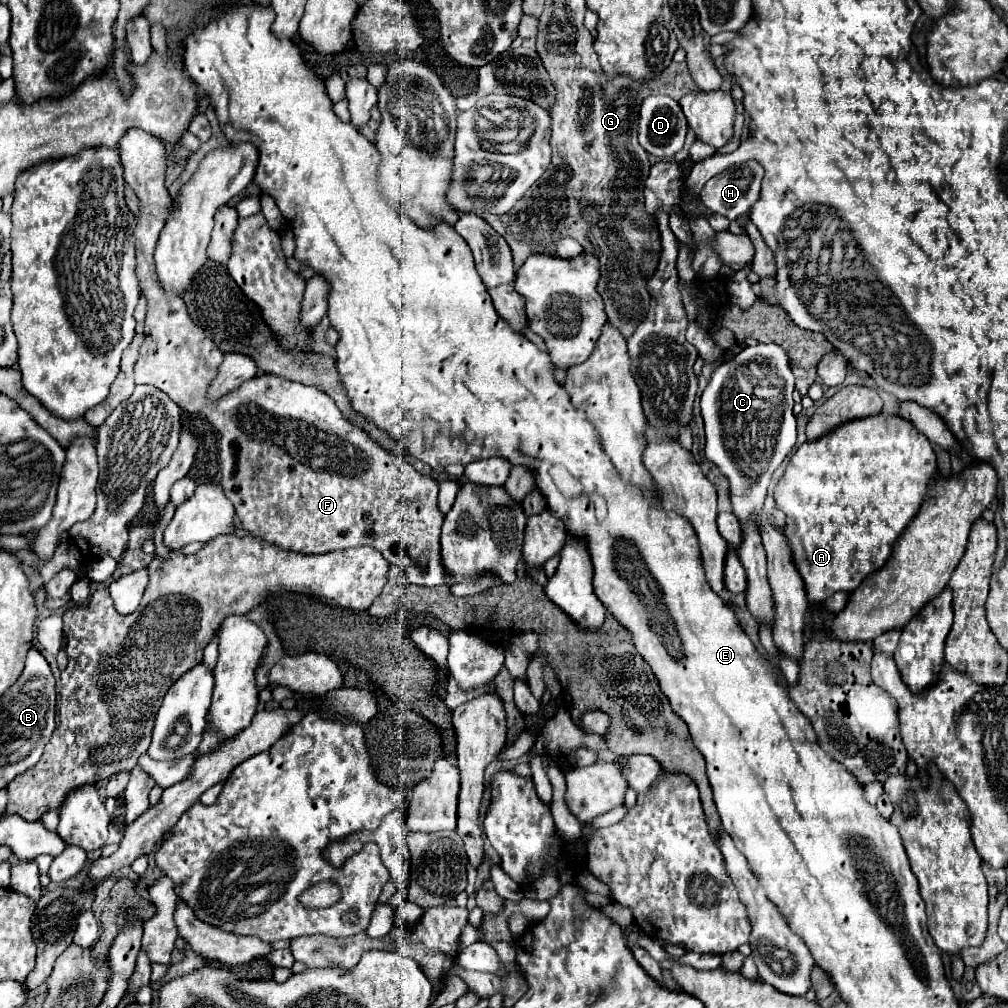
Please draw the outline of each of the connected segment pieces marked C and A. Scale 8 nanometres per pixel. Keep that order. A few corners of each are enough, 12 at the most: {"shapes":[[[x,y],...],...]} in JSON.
{"shapes":[[[746,346],[702,392],[706,458],[730,484],[746,602],[772,624],[758,520],[796,444],[794,374]],[[894,414],[774,488],[812,610],[882,568],[938,476]]]}

